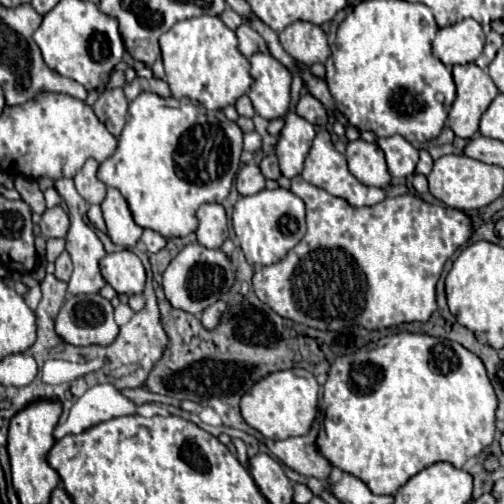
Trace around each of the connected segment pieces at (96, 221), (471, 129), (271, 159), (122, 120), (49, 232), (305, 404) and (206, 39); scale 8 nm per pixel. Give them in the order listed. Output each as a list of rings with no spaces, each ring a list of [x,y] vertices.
[[[90,206],[90,210],[88,210],[88,220],[94,224],[94,228],[98,228],[100,232],[106,232],[106,224],[104,224],[100,206]]]
[[[476,64],[454,66],[452,70],[458,96],[448,114],[448,126],[460,138],[472,138],[478,132],[480,116],[496,98],[498,88],[492,78]]]
[[[274,154],[264,156],[264,158],[262,158],[262,162],[260,162],[258,166],[260,166],[260,170],[262,170],[262,174],[264,174],[266,178],[272,178],[272,180],[278,180],[278,178],[280,178],[280,170],[278,170],[278,158],[276,158]]]
[[[122,88],[104,90],[92,108],[94,108],[96,116],[112,132],[112,136],[120,136],[120,132],[126,124],[126,112],[128,112],[128,100],[124,96],[124,90]]]
[[[54,206],[42,214],[42,220],[38,226],[44,238],[64,238],[68,232],[70,220],[68,220],[68,214],[60,206]]]
[[[290,368],[284,372],[272,372],[272,376],[264,376],[264,380],[258,380],[256,384],[252,384],[252,388],[248,388],[248,392],[244,392],[244,396],[240,400],[242,418],[268,440],[286,440],[290,436],[302,436],[310,430],[310,424],[316,418],[318,390],[320,390],[320,386],[318,386],[316,378],[304,368]]]
[[[202,14],[176,22],[160,36],[160,50],[166,70],[166,82],[174,98],[192,98],[208,110],[222,110],[236,104],[252,86],[250,60],[240,54],[234,30],[226,28],[218,16]]]

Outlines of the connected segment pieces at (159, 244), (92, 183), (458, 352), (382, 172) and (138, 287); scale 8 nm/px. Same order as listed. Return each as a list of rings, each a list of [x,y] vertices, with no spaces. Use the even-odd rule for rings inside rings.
[[[144,230],[144,234],[142,234],[140,242],[146,246],[146,250],[148,250],[148,252],[160,252],[162,248],[166,248],[166,242],[168,242],[168,240],[166,240],[164,236],[160,236],[158,232]]]
[[[88,158],[74,176],[76,190],[88,204],[100,204],[106,196],[106,184],[96,178],[96,170],[98,170],[98,162],[94,158]]]
[[[400,332],[394,336],[386,336],[378,342],[368,344],[366,348],[352,352],[352,354],[344,354],[340,356],[330,372],[328,372],[328,382],[324,384],[324,392],[322,392],[322,402],[320,402],[320,410],[324,414],[324,440],[318,440],[318,450],[320,454],[336,468],[340,468],[342,472],[348,472],[356,478],[360,478],[374,494],[396,494],[398,488],[402,488],[414,474],[418,474],[420,470],[436,464],[436,462],[450,462],[456,468],[462,468],[466,464],[466,460],[482,454],[494,440],[494,430],[496,430],[496,412],[498,400],[496,394],[492,392],[492,384],[486,376],[486,368],[482,364],[482,360],[468,352],[462,344],[456,344],[452,340],[442,340],[442,338],[434,338],[434,336],[426,336],[424,334],[410,334],[410,332]]]
[[[354,140],[346,146],[346,160],[350,172],[362,182],[364,186],[386,186],[390,184],[390,174],[386,168],[384,152],[374,142]]]
[[[118,250],[106,254],[100,260],[100,270],[104,280],[118,292],[118,294],[136,294],[144,290],[146,284],[146,270],[140,258],[130,250]]]

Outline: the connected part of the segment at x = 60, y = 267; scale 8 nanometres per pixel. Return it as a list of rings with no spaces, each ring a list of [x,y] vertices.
[[[64,250],[64,252],[58,256],[58,260],[56,260],[56,272],[54,272],[54,276],[56,276],[58,280],[68,282],[68,280],[70,280],[70,274],[72,274],[72,260],[70,260],[68,252]]]

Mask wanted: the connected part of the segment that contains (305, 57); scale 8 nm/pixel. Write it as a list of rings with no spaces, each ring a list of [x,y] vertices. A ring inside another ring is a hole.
[[[294,22],[280,32],[282,48],[296,60],[312,66],[316,62],[326,62],[330,56],[330,46],[326,32],[310,22]]]

